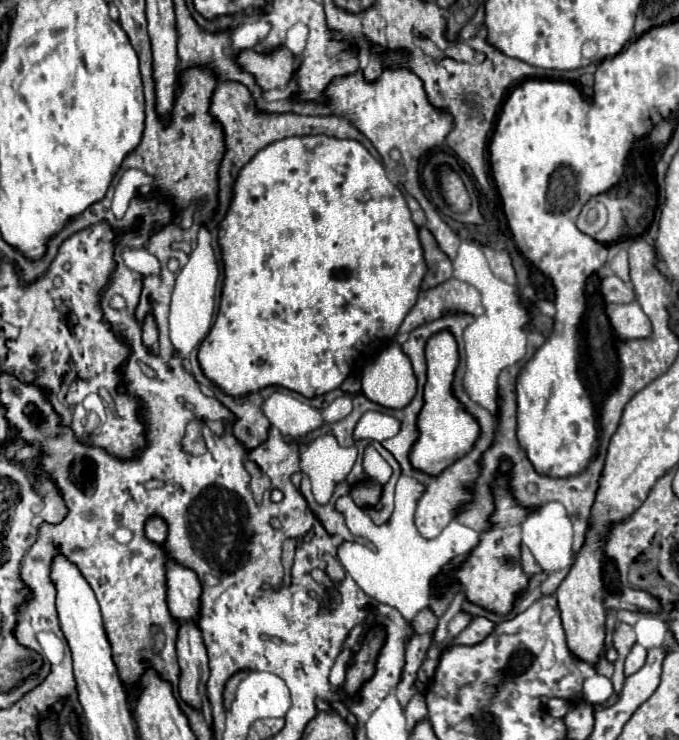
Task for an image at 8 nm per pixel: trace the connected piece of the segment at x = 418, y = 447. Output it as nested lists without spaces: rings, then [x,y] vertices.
[[[440,330],[432,334],[430,340],[426,342],[428,380],[424,386],[424,406],[416,418],[418,440],[412,444],[412,450],[410,450],[412,468],[428,476],[440,476],[450,464],[466,456],[480,438],[478,420],[470,412],[466,412],[464,404],[454,396],[454,390],[452,390],[458,362],[460,362],[460,356],[458,356],[458,344],[454,340],[454,334],[450,330]]]

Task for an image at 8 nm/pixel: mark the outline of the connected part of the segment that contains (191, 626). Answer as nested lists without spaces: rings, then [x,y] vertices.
[[[166,560],[166,600],[168,610],[178,624],[178,664],[180,664],[180,696],[194,708],[204,706],[206,682],[208,682],[208,652],[202,640],[202,630],[198,626],[200,618],[200,602],[202,602],[202,582],[192,568],[182,568],[176,560]]]

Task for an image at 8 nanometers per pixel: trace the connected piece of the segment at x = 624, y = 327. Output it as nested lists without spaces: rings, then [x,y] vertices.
[[[638,302],[608,304],[608,318],[620,340],[640,340],[650,336],[650,318],[638,308]]]

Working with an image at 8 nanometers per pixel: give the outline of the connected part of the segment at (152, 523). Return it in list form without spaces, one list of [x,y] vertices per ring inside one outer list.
[[[150,516],[150,520],[146,520],[144,530],[146,530],[146,538],[148,538],[150,542],[160,544],[160,546],[166,542],[166,532],[168,532],[168,528],[166,528],[166,520],[162,520],[160,516]]]

